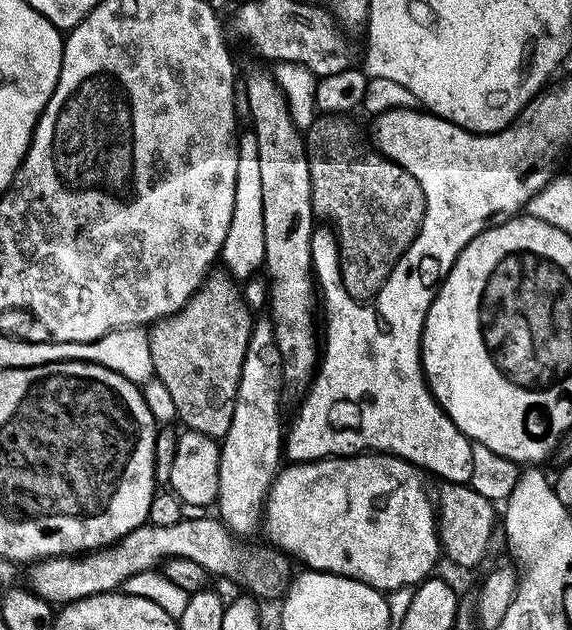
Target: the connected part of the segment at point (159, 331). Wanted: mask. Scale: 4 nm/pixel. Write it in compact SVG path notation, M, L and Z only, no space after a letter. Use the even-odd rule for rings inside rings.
M217 270L175 314L158 319L148 332L154 376L171 393L178 420L185 422L188 430L220 441L231 429L239 373L255 319L249 316L240 286L224 270Z

